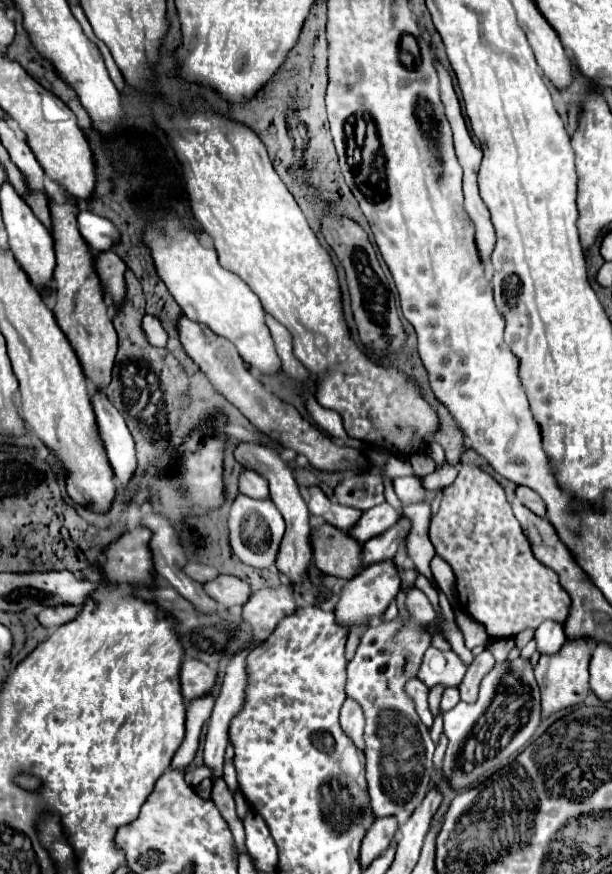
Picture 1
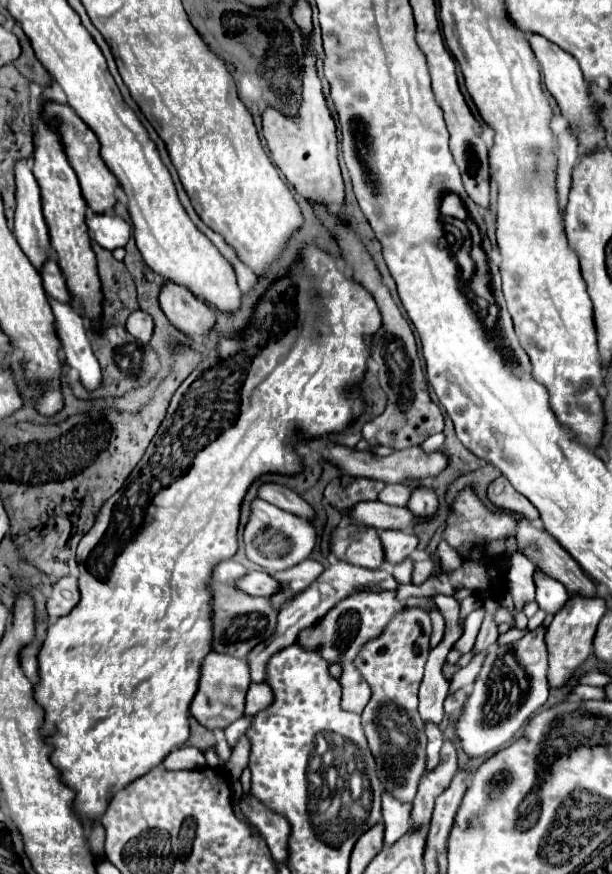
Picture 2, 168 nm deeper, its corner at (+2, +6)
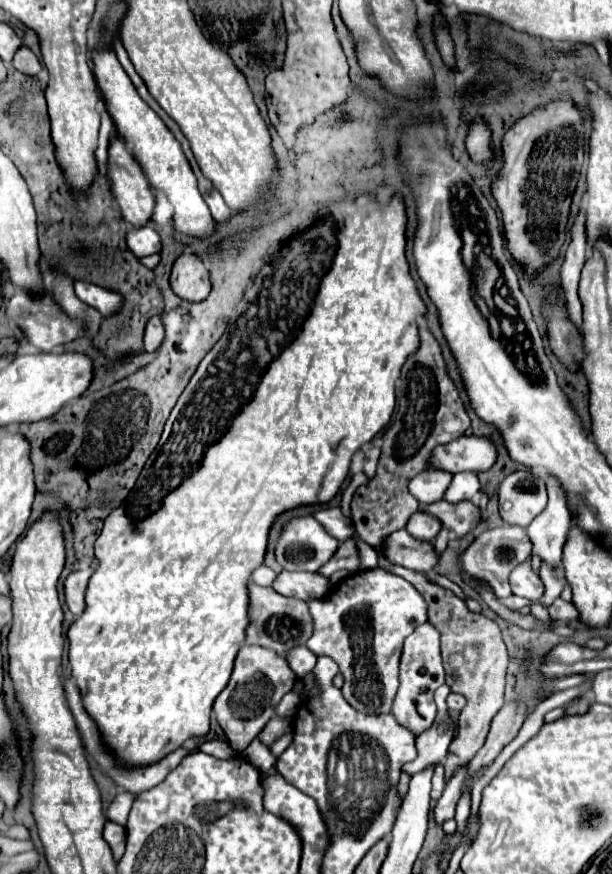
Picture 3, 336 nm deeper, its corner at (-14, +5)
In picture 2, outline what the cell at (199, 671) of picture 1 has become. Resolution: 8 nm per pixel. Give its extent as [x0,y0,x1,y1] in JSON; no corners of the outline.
[190,653,250,729]

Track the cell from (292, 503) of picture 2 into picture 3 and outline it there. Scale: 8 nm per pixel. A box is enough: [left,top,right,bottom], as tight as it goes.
[314,508,356,542]

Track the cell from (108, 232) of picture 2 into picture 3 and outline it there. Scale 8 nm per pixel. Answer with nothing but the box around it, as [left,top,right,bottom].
[128,226,162,258]

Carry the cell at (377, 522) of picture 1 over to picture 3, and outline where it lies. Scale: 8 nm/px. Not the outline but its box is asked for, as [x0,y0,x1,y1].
[410,468,452,504]

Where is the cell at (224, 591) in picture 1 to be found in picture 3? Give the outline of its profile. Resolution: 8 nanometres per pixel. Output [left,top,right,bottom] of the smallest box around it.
[272,572,330,600]

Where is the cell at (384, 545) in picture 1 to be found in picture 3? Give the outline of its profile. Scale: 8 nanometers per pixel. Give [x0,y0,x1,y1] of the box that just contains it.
[444,472,480,504]

